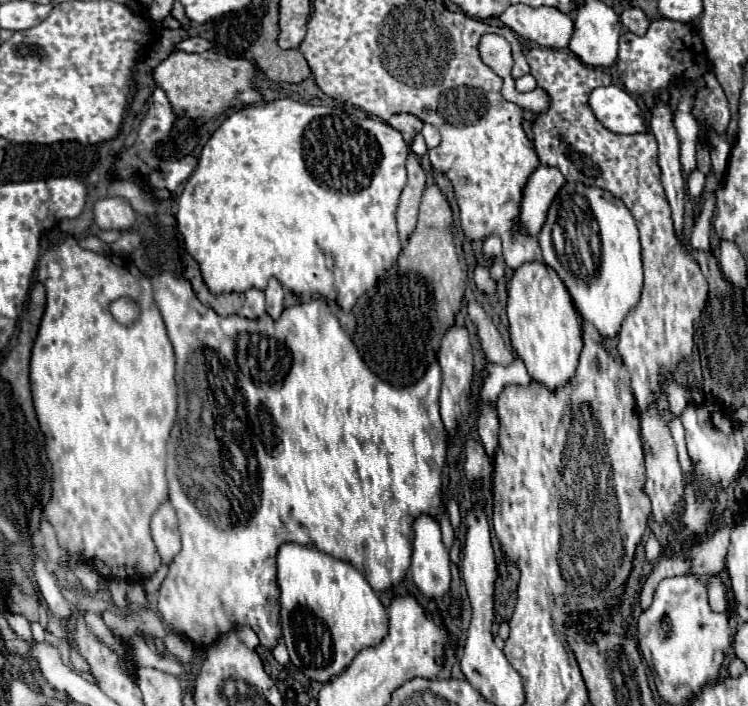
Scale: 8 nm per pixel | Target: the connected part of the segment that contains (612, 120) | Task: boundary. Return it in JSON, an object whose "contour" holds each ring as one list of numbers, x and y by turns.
{"contour":[[601,86,591,92,591,110,597,120,615,134,645,132,645,116,637,100,621,86]]}

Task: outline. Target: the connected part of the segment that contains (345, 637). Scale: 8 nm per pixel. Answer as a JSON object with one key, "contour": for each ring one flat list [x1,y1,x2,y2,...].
{"contour":[[281,544,277,552,277,582,281,590,281,628,289,658,311,680,329,682,351,664,357,652,367,646,377,646,387,634,389,618,381,600,371,590,365,576,349,566,349,562,341,562,337,558,321,554,317,548,307,548,301,544]]}

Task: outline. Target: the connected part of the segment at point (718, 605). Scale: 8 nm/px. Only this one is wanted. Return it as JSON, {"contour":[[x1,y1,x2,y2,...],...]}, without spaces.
{"contour":[[713,574,707,582,709,588,709,604,715,612,725,612,727,610,727,596,725,596,725,586,719,574]]}

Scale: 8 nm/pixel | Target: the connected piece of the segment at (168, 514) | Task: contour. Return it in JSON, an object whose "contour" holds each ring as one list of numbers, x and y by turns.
{"contour":[[163,502,159,510,151,518,151,536,153,542,163,558,165,564,173,560,173,554,181,550,181,540,179,540,179,528,177,528,177,514,171,502]]}

